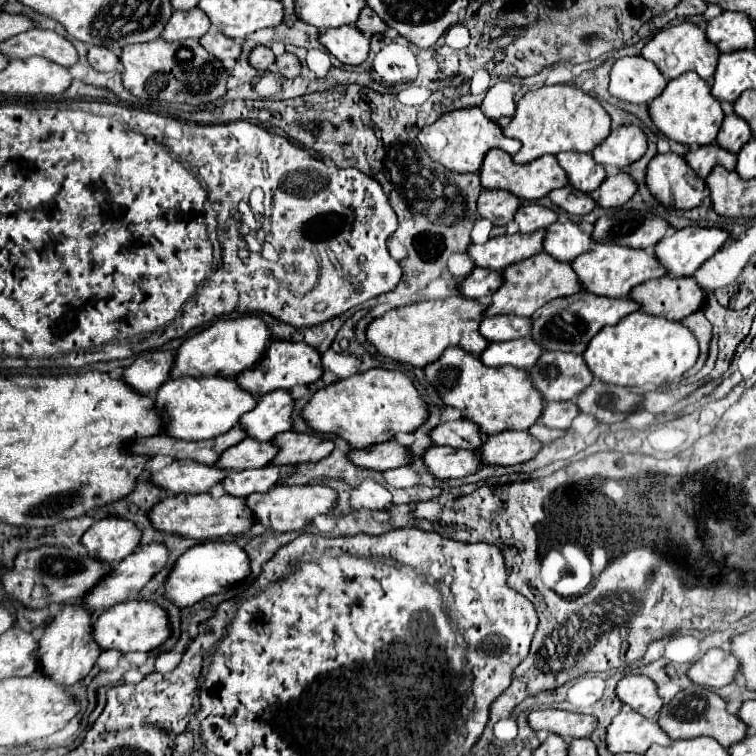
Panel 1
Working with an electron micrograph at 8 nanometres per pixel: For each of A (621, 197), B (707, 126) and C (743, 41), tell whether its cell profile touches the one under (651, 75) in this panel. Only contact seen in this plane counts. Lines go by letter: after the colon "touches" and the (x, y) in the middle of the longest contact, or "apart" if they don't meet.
A: apart
B: touches (659, 93)
C: apart

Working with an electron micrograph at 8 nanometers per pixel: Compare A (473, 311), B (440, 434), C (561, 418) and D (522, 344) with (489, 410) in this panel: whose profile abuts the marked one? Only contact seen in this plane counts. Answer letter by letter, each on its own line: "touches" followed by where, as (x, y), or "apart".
A: touches (449, 347)
B: touches (476, 425)
C: touches (541, 412)
D: touches (500, 366)

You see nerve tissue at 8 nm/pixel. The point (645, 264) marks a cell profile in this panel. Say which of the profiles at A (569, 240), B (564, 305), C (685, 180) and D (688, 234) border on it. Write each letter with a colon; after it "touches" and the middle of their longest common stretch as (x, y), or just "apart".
A: touches (583, 253)
B: touches (603, 295)
C: apart
D: touches (659, 262)

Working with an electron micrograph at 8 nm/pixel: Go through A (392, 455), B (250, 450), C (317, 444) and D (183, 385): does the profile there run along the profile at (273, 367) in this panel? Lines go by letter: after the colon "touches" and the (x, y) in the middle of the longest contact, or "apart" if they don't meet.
A: apart
B: apart
C: apart
D: touches (245, 389)

